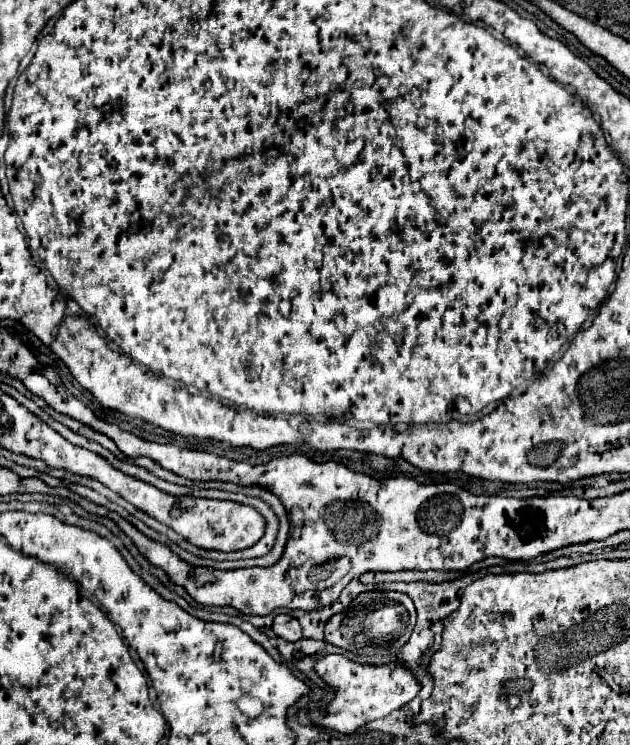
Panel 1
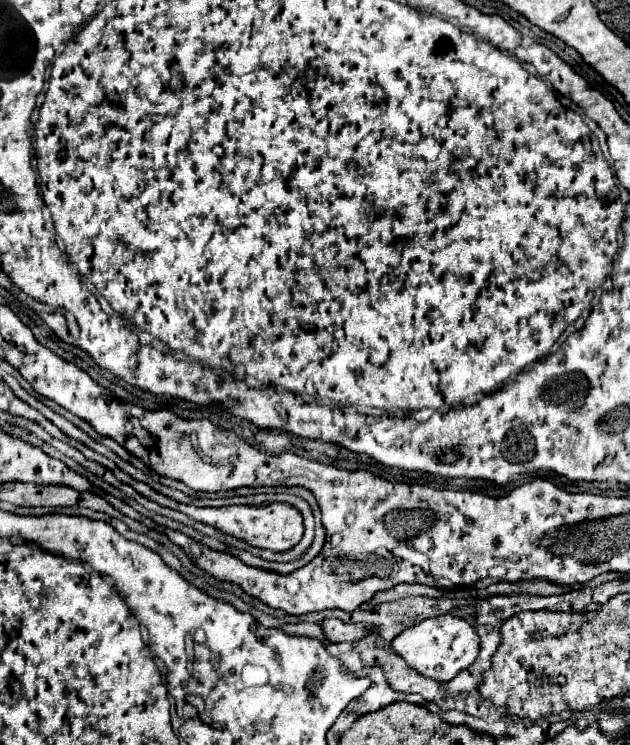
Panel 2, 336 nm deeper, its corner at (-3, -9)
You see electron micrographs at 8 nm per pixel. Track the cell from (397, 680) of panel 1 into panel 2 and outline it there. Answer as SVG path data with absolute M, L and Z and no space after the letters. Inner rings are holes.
M438 616L428 618L416 626L410 626L400 636L394 638L392 648L400 654L412 668L416 668L422 676L434 678L438 682L450 682L462 670L470 668L480 652L480 636L472 624L458 616Z

